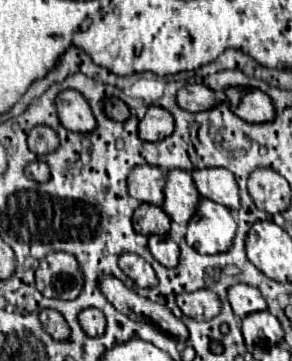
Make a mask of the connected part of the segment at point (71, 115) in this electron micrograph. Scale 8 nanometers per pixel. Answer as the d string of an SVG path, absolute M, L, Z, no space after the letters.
M63 90L57 96L57 110L61 124L71 132L89 134L97 128L97 122L87 100L77 90Z

